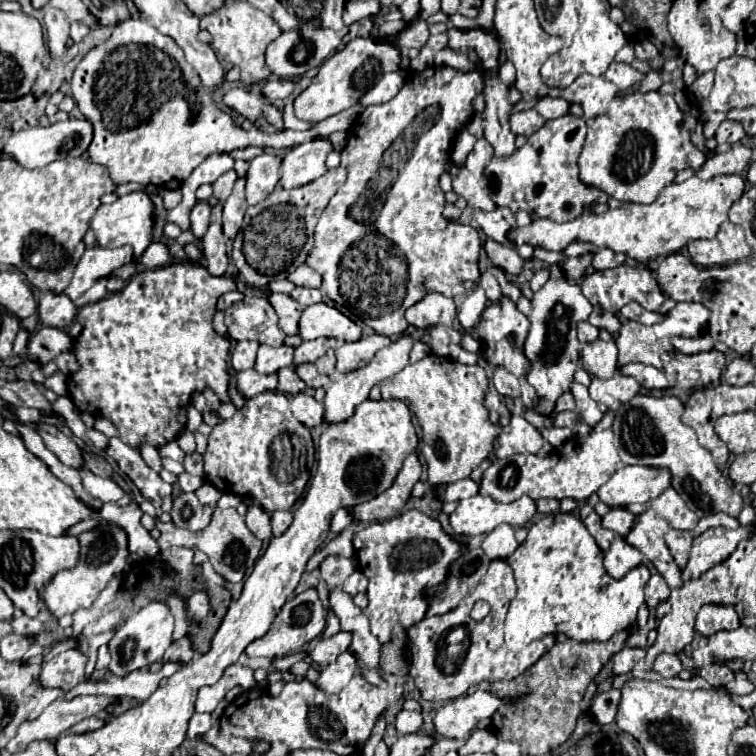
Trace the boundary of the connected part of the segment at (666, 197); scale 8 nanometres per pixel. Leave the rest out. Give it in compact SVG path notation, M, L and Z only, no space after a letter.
M718 175L708 181L690 177L682 183L666 185L660 197L652 205L622 203L616 209L606 209L600 215L584 211L574 221L554 223L552 219L534 219L526 229L514 227L506 233L508 241L516 247L526 243L546 251L564 251L572 241L594 243L598 249L612 249L624 253L634 261L650 261L662 255L676 253L686 247L688 241L708 239L716 235L716 229L728 219L730 205L744 193L744 179L740 175Z

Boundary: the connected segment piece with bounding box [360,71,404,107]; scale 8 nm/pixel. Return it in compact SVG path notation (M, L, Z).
M390 71L384 73L382 79L376 83L374 89L370 89L362 99L360 105L368 107L368 105L382 105L384 101L390 101L404 85L404 73L402 71Z

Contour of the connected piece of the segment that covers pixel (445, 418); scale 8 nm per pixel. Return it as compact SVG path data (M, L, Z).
M426 355L414 365L406 365L398 375L384 379L378 389L382 399L402 399L412 407L422 429L422 455L428 465L428 483L440 487L458 479L466 479L492 451L498 425L488 421L482 405L490 377L486 363L462 365L450 357Z

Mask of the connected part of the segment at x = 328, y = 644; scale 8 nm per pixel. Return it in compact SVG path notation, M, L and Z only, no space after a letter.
M340 631L340 633L334 635L334 637L322 639L322 641L312 649L312 653L304 653L304 655L308 655L316 665L328 665L328 663L336 661L336 657L338 657L340 653L348 651L348 647L350 647L350 637L348 637L348 633Z

